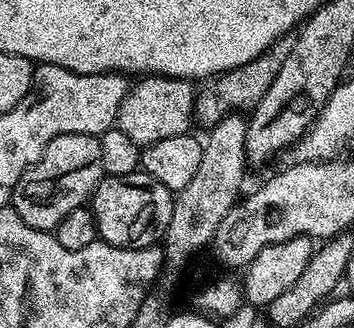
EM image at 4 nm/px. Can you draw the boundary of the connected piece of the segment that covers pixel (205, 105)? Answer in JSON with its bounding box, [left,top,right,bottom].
[195,34,295,126]

